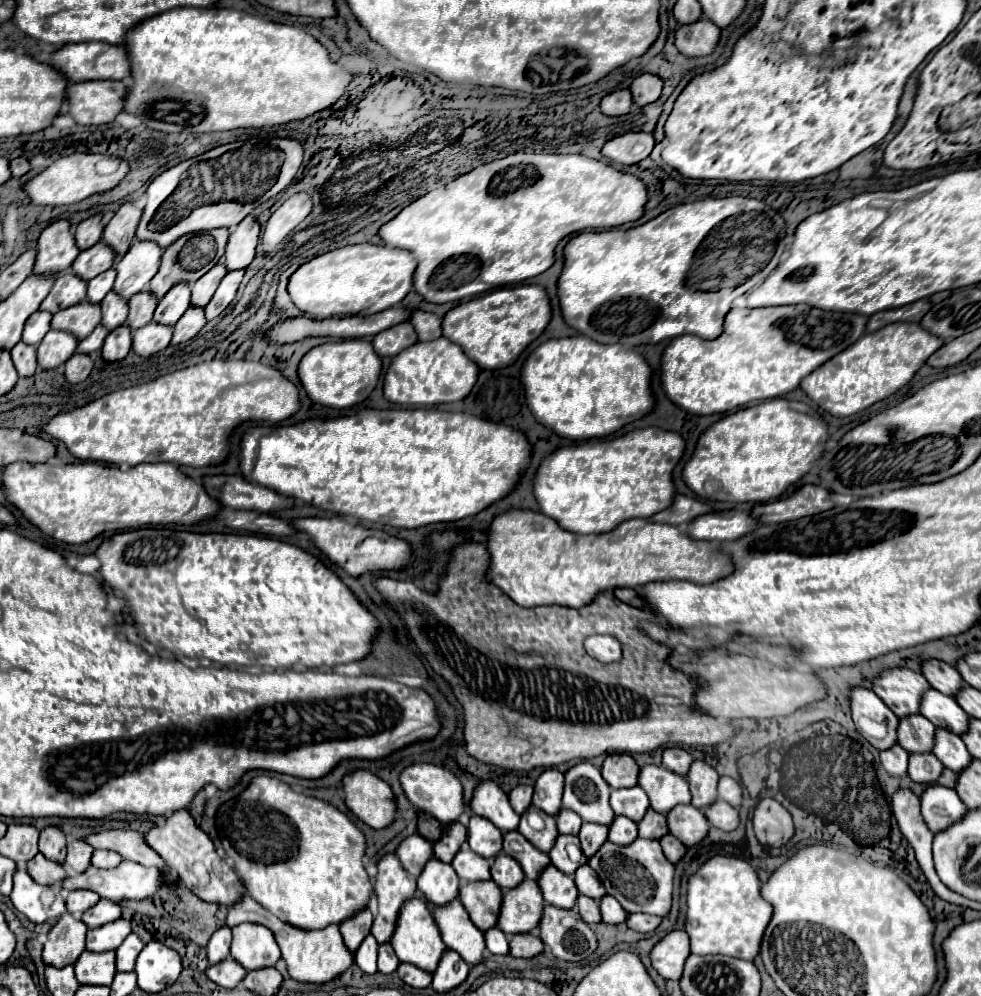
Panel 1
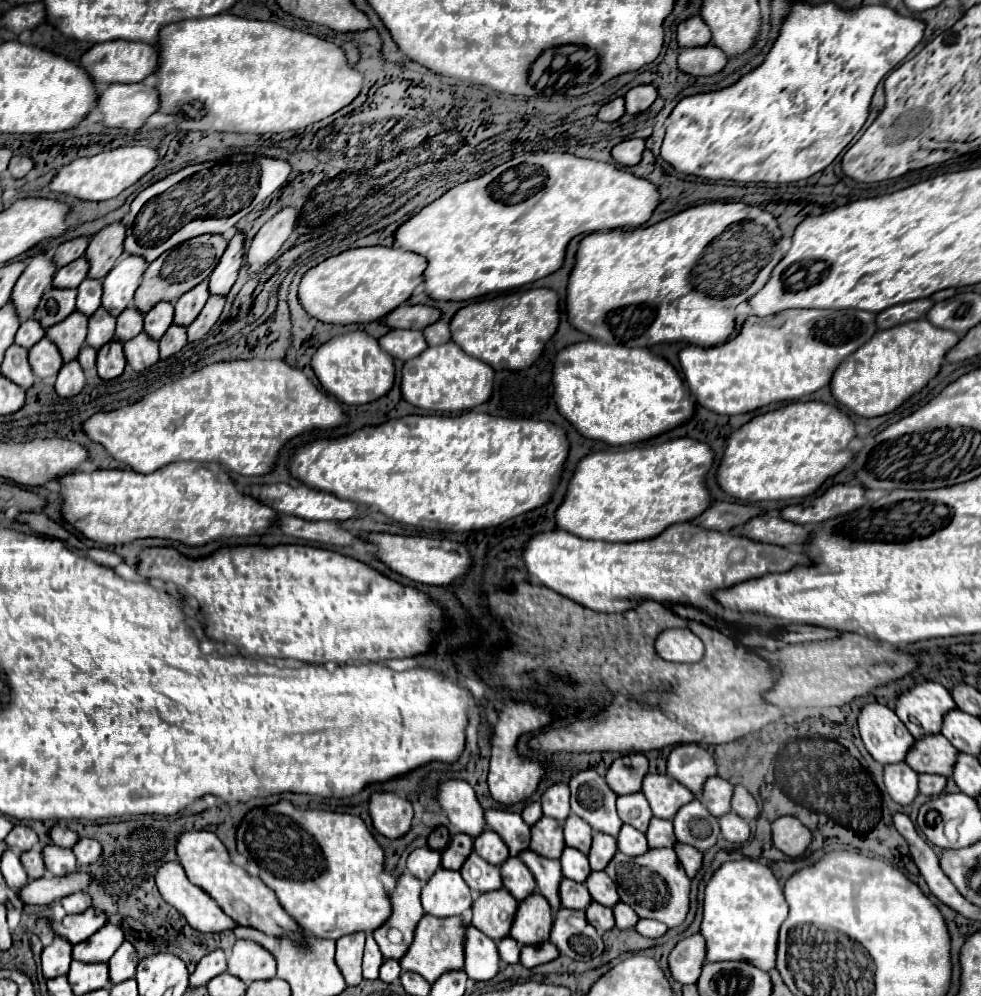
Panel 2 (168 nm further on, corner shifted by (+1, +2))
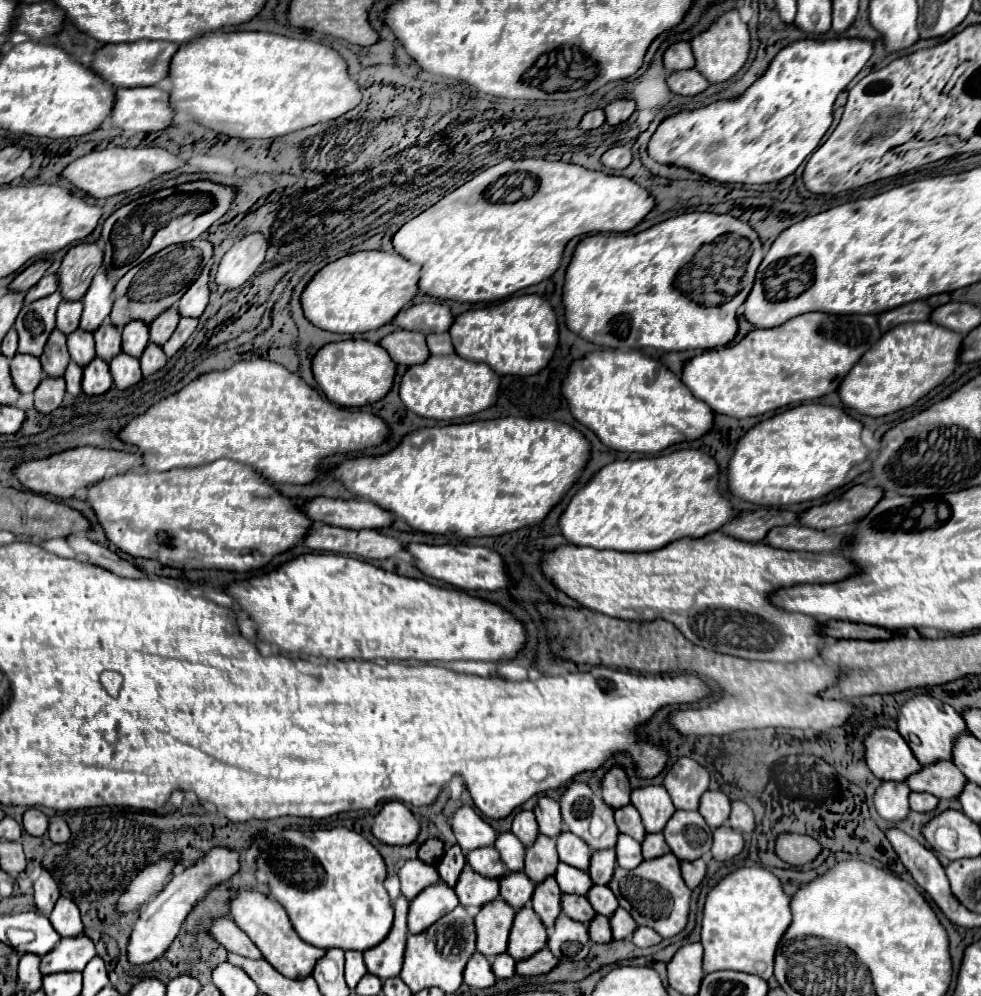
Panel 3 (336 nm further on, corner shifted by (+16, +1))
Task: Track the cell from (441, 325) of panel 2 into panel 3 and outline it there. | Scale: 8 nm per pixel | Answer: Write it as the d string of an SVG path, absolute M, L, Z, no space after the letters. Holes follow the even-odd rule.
M432 333L432 335L428 335L426 341L428 341L428 349L430 349L432 355L452 355L452 353L456 353L448 333L440 333L440 335Z

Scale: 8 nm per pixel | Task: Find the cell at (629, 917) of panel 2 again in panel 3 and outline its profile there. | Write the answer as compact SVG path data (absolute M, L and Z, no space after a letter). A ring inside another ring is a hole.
M622 907L612 915L610 919L610 925L612 925L612 935L614 939L628 939L634 931L636 931L636 921L632 919L632 915L628 911L624 911Z

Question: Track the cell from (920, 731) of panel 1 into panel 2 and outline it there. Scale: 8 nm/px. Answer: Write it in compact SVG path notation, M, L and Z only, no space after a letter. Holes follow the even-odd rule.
M927 734L911 746L907 752L905 762L915 772L929 772L929 774L945 774L951 776L951 766L955 764L957 750L943 734Z

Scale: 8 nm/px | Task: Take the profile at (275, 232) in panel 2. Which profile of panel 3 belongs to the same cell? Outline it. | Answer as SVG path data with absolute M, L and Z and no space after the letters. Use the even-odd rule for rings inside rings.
M252 233L238 239L218 265L214 277L216 285L226 287L228 291L242 287L264 263L266 249L268 249L268 239L260 233Z

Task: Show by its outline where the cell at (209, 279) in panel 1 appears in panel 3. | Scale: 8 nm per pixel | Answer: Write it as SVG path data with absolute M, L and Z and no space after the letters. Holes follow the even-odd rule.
M174 307L164 311L162 315L158 315L150 325L150 343L162 347L172 337L178 321L180 321L180 315L178 315L178 311Z

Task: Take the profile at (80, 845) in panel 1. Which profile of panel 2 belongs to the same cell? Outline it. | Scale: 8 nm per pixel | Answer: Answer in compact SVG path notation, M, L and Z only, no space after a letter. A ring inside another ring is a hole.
M57 824L51 828L51 840L53 840L53 844L57 844L61 848L73 848L79 842L79 834L69 830L67 826Z

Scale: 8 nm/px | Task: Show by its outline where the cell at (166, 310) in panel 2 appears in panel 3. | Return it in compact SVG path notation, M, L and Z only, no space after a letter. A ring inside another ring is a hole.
M128 323L122 329L122 351L132 357L140 357L148 345L148 325Z

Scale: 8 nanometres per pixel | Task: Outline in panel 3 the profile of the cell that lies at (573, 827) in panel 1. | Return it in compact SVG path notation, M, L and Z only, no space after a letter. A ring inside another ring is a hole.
M564 831L556 839L556 843L558 843L558 855L560 855L562 863L572 865L572 867L582 869L582 871L588 871L592 849L580 837L572 835L570 831Z

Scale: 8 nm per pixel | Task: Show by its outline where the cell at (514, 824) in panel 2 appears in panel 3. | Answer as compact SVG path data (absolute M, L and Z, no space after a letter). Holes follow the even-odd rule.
M500 833L494 847L498 849L498 853L500 853L500 857L510 873L518 873L524 869L526 847L520 843L520 839L516 839L516 835Z

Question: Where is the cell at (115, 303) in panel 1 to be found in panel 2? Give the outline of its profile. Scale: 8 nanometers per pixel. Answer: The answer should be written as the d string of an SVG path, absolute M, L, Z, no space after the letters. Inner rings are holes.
M97 308L89 318L89 332L87 332L87 344L95 346L99 350L105 342L115 338L115 322L117 318L109 314L105 308Z

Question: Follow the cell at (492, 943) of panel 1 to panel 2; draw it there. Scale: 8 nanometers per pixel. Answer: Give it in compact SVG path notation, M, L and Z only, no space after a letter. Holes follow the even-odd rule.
M501 938L497 942L497 950L499 950L499 956L503 962L507 964L517 964L519 962L519 944L513 940L513 938Z

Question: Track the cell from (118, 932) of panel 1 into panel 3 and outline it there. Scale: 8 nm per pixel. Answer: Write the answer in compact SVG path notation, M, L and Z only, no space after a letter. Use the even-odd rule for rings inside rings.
M80 935L80 939L60 939L58 945L40 959L40 973L82 971L94 955L94 943L86 935Z

